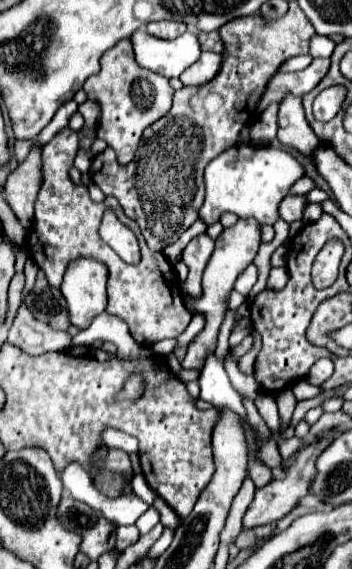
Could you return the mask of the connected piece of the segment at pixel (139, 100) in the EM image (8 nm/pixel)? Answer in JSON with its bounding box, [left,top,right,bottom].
[84,40,174,166]

